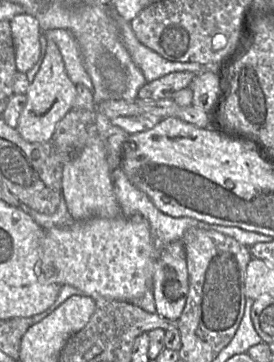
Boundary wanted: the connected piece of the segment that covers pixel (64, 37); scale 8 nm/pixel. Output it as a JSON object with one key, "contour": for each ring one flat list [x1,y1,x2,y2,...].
{"contour":[[50,29,43,32,43,35,57,45,70,80,75,85,83,84,92,92,93,84,85,69,81,49,74,35,66,29]]}

